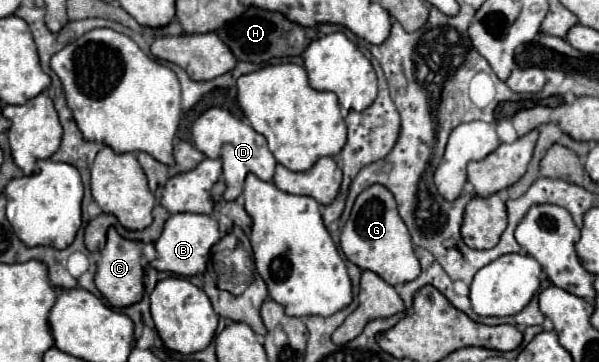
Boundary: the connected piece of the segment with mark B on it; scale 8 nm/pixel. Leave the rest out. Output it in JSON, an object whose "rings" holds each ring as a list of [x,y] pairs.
{"rings":[[[176,213],[170,215],[160,239],[156,241],[156,259],[150,263],[158,271],[170,271],[180,277],[192,277],[206,271],[210,249],[220,241],[218,221],[210,215],[196,215],[196,213]]]}

